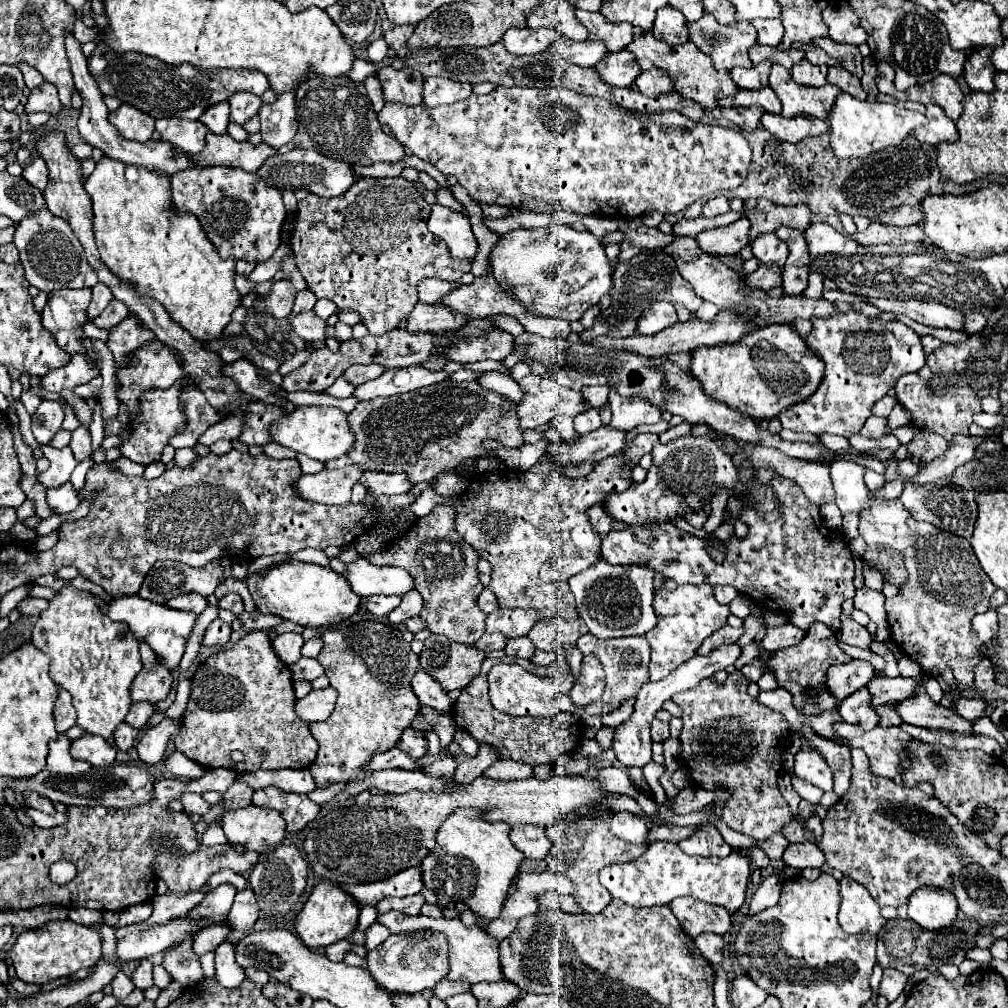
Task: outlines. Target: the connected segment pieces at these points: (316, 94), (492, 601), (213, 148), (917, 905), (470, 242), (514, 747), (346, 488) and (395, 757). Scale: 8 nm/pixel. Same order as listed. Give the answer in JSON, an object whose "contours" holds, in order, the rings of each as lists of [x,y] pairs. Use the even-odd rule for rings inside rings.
{"contours":[[[[349,77],[307,79],[295,91],[295,107],[299,131],[287,145],[281,145],[277,149],[281,155],[295,147],[313,147],[319,153],[329,153],[329,157],[335,161],[345,161],[347,165],[399,163],[407,157],[403,145],[381,129],[363,83],[355,83]]],[[[483,589],[483,593],[479,595],[479,607],[483,609],[483,613],[493,613],[499,605],[497,605],[497,599],[495,599],[495,595],[493,595],[493,591],[491,589]]],[[[209,133],[209,137],[205,137],[205,149],[201,149],[201,153],[197,155],[191,155],[191,161],[199,167],[225,165],[253,173],[271,155],[275,155],[275,149],[269,147],[267,143],[255,147],[249,141],[239,143],[229,135]]],[[[923,885],[909,897],[909,919],[925,929],[941,929],[955,921],[957,899],[945,889],[929,889]]],[[[437,203],[431,207],[431,217],[427,225],[433,235],[447,243],[447,249],[455,259],[471,261],[477,255],[477,239],[471,231],[467,213],[457,213]]],[[[485,659],[481,673],[461,691],[455,701],[455,723],[469,731],[477,743],[497,747],[503,759],[525,761],[529,765],[555,763],[563,753],[577,749],[579,719],[573,713],[557,713],[555,717],[509,717],[493,709],[488,695],[487,673],[495,663],[499,663],[499,659]]],[[[355,463],[343,469],[323,469],[313,475],[301,475],[293,489],[305,501],[345,505],[351,501],[351,487],[357,483],[363,471],[367,469]]],[[[393,747],[385,753],[373,755],[373,759],[369,761],[369,771],[383,771],[383,769],[419,771],[419,769],[425,769],[425,765],[421,765],[421,761],[413,761],[411,757],[407,757],[407,753],[401,753],[401,749]]]]}

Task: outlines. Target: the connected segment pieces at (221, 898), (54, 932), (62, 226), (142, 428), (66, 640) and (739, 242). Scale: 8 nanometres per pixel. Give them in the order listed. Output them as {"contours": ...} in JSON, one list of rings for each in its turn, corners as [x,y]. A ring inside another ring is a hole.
{"contours":[[[[219,885],[215,889],[211,889],[205,899],[195,905],[187,917],[201,917],[205,921],[205,927],[211,927],[211,925],[219,925],[221,921],[225,919],[217,919],[219,917],[225,917],[233,905],[233,897],[235,897],[235,887],[231,885]]],[[[71,919],[47,921],[37,929],[23,929],[7,951],[17,977],[25,983],[49,983],[53,979],[73,975],[79,969],[89,969],[101,959],[101,937],[95,929],[79,925]]],[[[47,207],[41,209],[41,213],[33,213],[33,217],[19,221],[13,243],[19,249],[27,281],[45,293],[53,293],[63,287],[93,287],[99,281],[97,273],[91,269],[91,265],[87,265],[83,247],[73,235],[69,223],[53,215]]],[[[177,381],[173,389],[151,389],[149,393],[145,393],[145,397],[141,397],[141,421],[133,421],[129,439],[123,441],[123,445],[119,447],[123,457],[141,465],[149,465],[161,459],[161,453],[169,443],[169,439],[173,437],[173,433],[181,433],[181,429],[185,427],[185,415],[181,413],[181,399],[179,399],[183,383],[185,381]]],[[[65,585],[59,593],[49,599],[49,607],[39,615],[39,621],[33,627],[33,645],[51,657],[51,677],[63,689],[73,695],[73,707],[77,711],[77,725],[87,733],[101,735],[111,739],[115,727],[125,719],[131,699],[129,687],[137,673],[141,673],[141,655],[139,643],[133,641],[125,623],[109,623],[103,611],[105,601],[89,591],[79,591],[73,585]]],[[[741,217],[741,219],[737,219],[735,223],[731,223],[727,227],[701,231],[695,237],[695,241],[697,241],[701,251],[705,251],[713,257],[733,257],[743,247],[747,247],[751,243],[749,229],[751,229],[749,219]]]]}

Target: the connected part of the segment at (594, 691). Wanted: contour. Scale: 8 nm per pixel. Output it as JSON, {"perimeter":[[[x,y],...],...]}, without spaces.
{"perimeter":[[[591,655],[583,657],[581,675],[569,691],[573,703],[579,703],[579,705],[593,703],[601,697],[603,689],[605,689],[605,675],[597,657],[591,657]]]}

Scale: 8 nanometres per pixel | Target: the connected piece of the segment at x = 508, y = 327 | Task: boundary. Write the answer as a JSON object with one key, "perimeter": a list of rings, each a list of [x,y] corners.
{"perimeter":[[[497,315],[497,317],[487,317],[487,319],[489,319],[489,321],[497,321],[497,327],[501,327],[501,329],[505,329],[505,331],[513,333],[515,337],[523,333],[523,325],[521,325],[517,319],[513,319],[513,317]]]}

